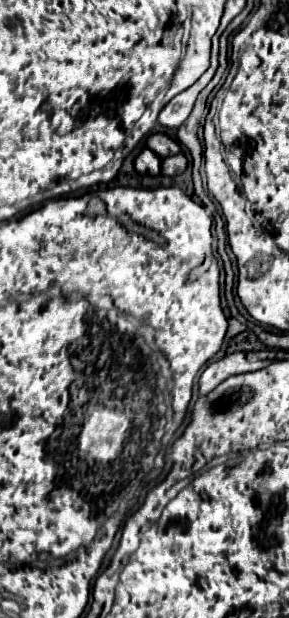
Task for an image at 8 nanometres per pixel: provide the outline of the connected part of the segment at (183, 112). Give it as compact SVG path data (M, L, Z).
M218 52L214 54L214 58L212 58L212 62L210 62L210 68L200 76L200 80L194 82L194 84L192 84L188 90L184 90L182 94L174 96L174 98L162 108L162 112L160 112L160 116L158 116L158 122L160 122L162 126L166 126L166 128L178 128L178 126L182 126L182 122L190 116L190 110L194 108L194 102L196 102L198 94L202 92L202 88L204 88L204 86L212 80L212 76L216 74L216 68L218 68L216 58L218 58Z

